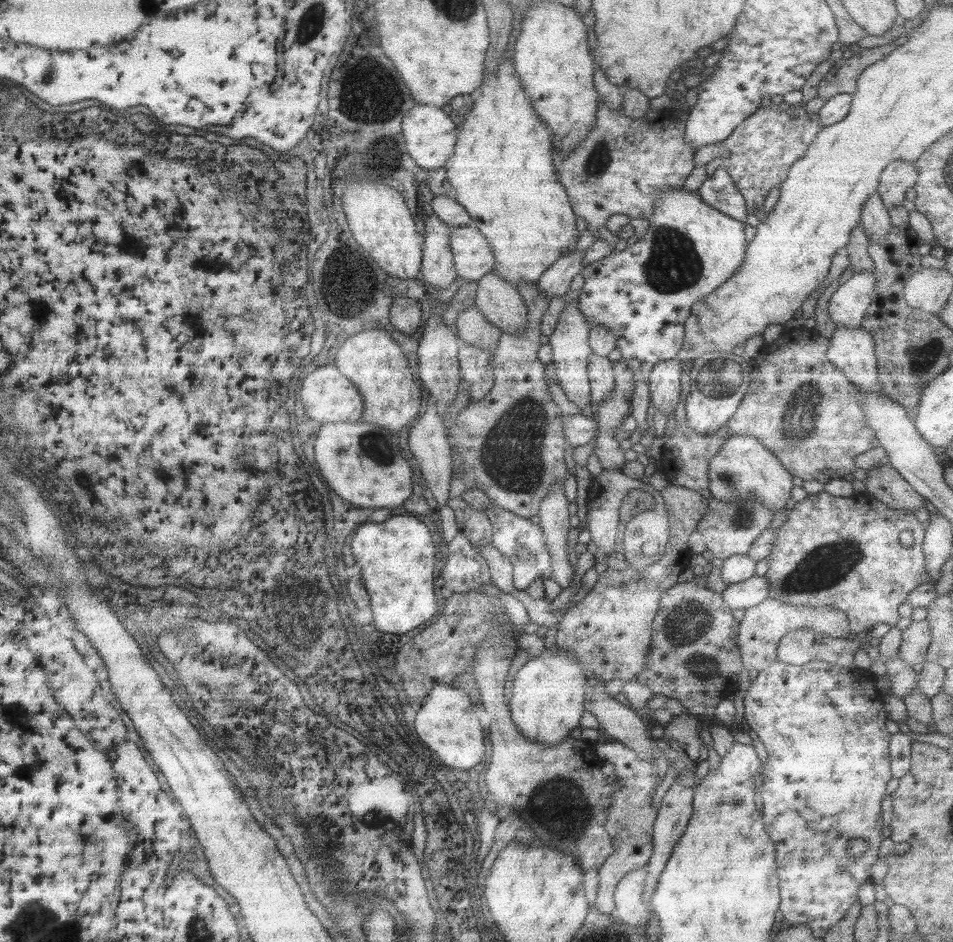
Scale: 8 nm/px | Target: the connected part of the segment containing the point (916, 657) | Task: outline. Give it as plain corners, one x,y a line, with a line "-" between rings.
926,619
911,621
901,631
901,645
897,656
910,667
924,661
925,652
930,644
929,627

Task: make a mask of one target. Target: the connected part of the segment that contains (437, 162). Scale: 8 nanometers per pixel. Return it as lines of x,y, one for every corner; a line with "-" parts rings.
415,104
411,110
405,112
405,116
400,122
406,154
417,166
425,170
435,170
443,166
447,158
450,158
450,155
453,154
456,127
442,108

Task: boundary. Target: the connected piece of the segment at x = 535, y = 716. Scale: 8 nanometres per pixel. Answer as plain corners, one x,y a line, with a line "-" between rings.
544,648
535,657
528,657
513,675
511,697
507,699
509,715
519,733
543,747
561,743
573,728
577,728
584,708
582,705
586,683
577,657
559,648

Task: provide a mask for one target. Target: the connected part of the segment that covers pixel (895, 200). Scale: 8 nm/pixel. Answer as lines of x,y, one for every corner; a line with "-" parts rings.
891,161
880,172
878,177
877,195
885,209
902,205
905,191
911,188
917,179
917,169
913,163

